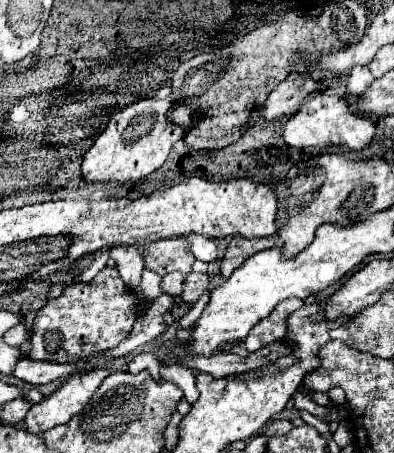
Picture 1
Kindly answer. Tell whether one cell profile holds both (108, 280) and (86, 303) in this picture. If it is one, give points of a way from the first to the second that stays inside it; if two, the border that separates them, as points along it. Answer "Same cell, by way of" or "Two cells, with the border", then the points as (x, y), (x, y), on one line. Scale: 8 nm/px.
Same cell, by way of (110, 284)

